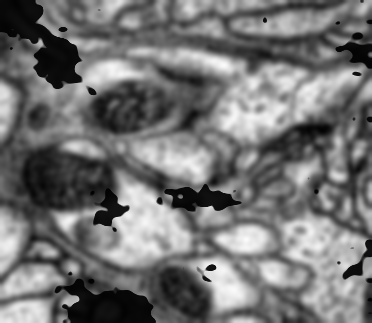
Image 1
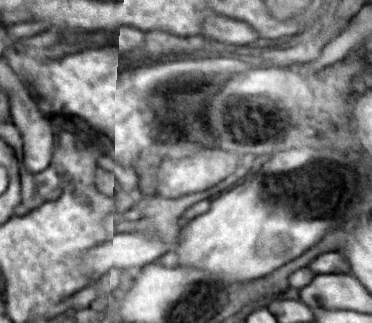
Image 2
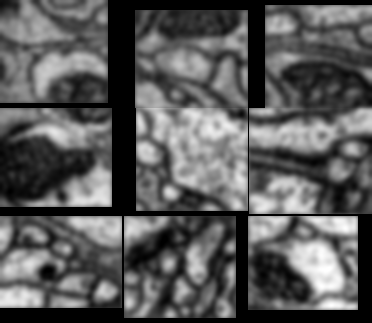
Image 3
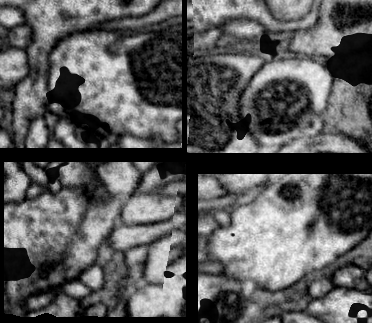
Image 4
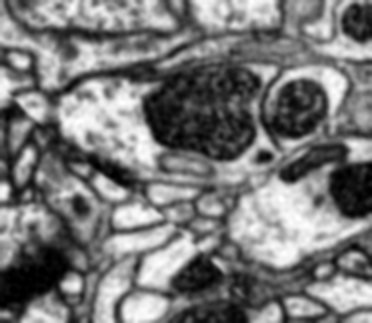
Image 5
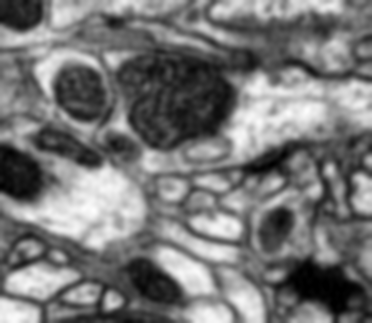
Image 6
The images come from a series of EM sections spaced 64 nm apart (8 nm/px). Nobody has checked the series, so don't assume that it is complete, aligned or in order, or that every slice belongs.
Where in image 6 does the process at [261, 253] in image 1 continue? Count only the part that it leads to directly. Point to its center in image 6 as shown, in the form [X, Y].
[216, 224]

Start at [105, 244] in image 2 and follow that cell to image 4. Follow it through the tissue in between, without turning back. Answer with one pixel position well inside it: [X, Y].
[121, 238]

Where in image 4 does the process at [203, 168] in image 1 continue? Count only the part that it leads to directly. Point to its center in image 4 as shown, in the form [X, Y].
[203, 187]

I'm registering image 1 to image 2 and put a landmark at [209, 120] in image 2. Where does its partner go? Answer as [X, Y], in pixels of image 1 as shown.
[160, 107]

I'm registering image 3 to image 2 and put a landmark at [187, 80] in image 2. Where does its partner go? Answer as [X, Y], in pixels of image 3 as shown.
[322, 72]

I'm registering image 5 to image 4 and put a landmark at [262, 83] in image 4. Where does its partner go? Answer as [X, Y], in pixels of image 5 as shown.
[275, 90]

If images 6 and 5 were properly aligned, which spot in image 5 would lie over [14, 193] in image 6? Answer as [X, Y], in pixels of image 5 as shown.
[369, 206]

